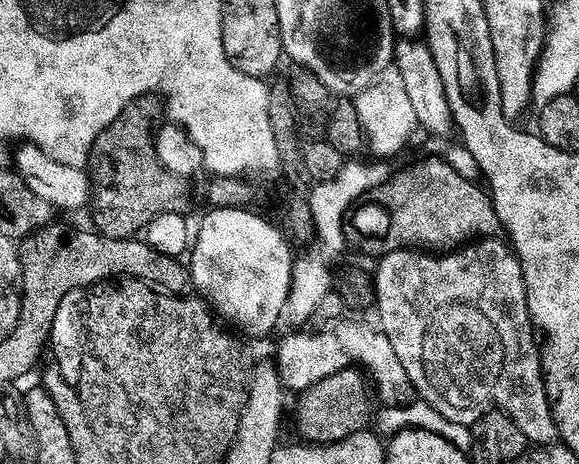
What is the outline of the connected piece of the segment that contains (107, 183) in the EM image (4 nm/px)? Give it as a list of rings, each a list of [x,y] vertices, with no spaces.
[[[138,102],[138,110],[134,110],[134,106],[130,103],[126,105],[121,116],[113,122],[109,128],[94,142],[94,148],[90,151],[90,161],[88,163],[88,173],[92,179],[92,211],[94,210],[94,226],[93,229],[101,234],[103,238],[111,238],[112,240],[134,240],[145,231],[148,224],[152,224],[152,220],[156,220],[156,216],[164,216],[165,214],[185,215],[186,209],[190,206],[190,190],[186,187],[187,179],[181,174],[173,174],[162,167],[162,162],[158,158],[158,148],[156,145],[156,125],[154,121],[161,119],[164,112],[154,106],[154,102]]]

